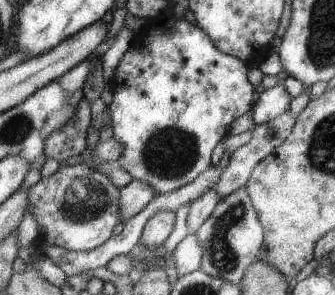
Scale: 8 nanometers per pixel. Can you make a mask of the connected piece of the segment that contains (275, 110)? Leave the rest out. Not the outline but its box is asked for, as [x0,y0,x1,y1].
[250,83,292,126]

